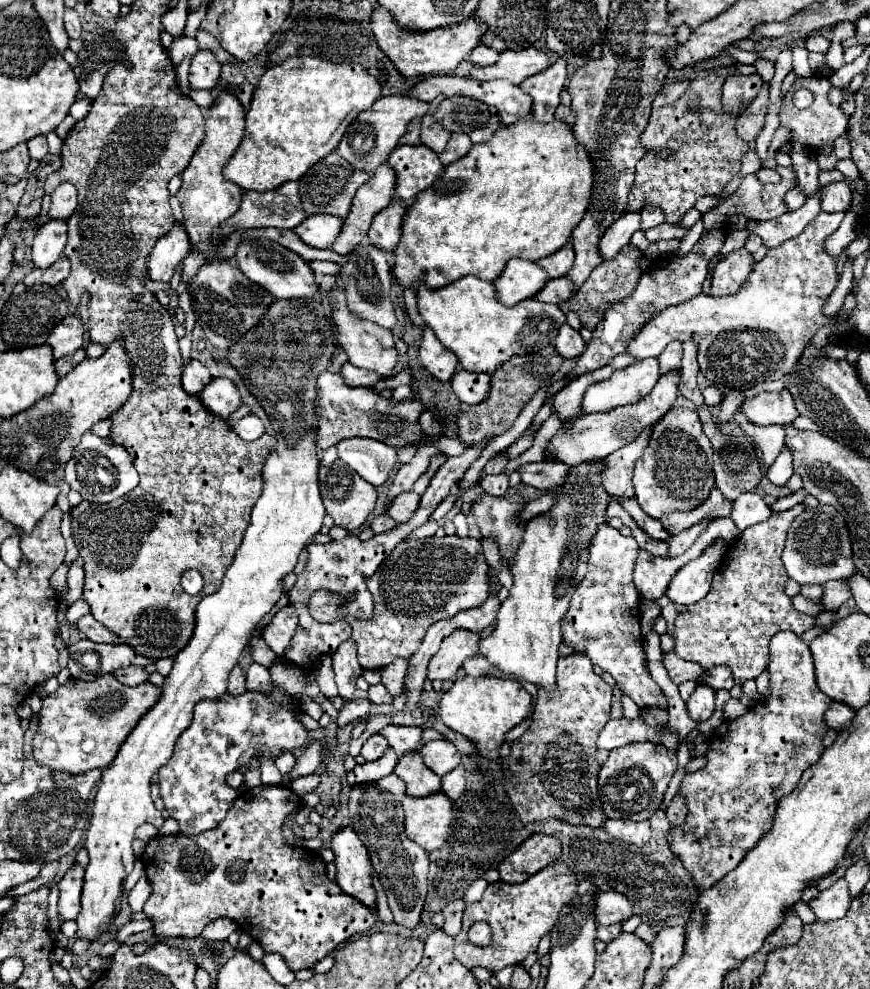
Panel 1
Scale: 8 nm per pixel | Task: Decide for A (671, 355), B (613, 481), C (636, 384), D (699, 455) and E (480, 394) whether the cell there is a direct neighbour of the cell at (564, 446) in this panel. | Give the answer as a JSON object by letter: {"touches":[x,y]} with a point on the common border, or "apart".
{"A":{"touches":[669,373]},"B":{"touches":[627,442]},"C":{"touches":[623,405]},"D":{"touches":[663,414]},"E":"apart"}

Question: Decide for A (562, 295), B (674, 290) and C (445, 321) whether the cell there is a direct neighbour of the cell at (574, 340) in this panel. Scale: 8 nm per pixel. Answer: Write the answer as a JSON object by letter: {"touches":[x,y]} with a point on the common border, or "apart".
{"A":"apart","B":{"touches":[585,350]},"C":{"touches":[557,334]}}

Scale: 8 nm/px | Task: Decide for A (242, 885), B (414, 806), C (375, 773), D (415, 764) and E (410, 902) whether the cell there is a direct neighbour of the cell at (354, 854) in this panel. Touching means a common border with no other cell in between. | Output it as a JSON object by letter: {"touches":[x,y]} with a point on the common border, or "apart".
{"A":{"touches":[353,897]},"B":"apart","C":"apart","D":"apart","E":{"touches":[365,847]}}

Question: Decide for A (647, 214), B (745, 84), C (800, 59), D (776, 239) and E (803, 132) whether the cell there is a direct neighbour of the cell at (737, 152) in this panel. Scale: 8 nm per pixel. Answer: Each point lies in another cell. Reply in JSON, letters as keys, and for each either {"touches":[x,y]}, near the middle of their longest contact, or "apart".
{"A":{"touches":[656,206]},"B":{"touches":[722,103]},"C":"apart","D":"apart","E":"apart"}

